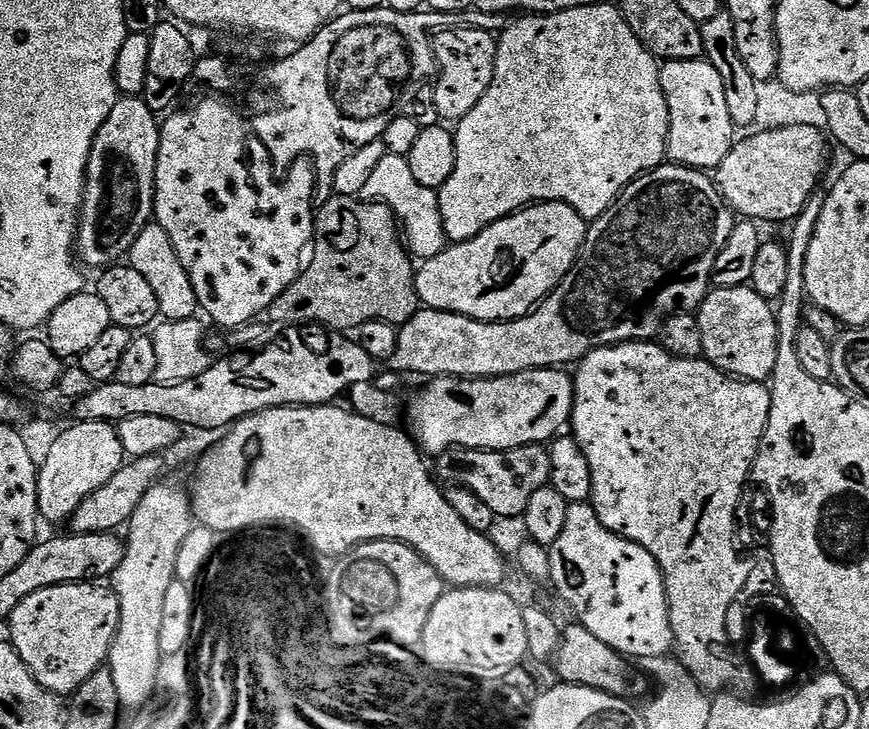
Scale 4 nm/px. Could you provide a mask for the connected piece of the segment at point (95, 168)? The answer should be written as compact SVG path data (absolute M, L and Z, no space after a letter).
M121 95L116 101L114 110L110 110L110 118L106 118L106 122L102 122L102 130L98 130L98 134L92 143L90 150L90 158L88 159L88 172L84 176L84 205L80 208L80 223L76 226L76 246L75 251L78 253L78 260L81 265L96 268L95 270L103 270L109 266L115 265L117 262L123 261L127 257L128 251L134 246L134 238L138 238L138 234L142 234L142 230L153 223L154 213L154 194L156 193L156 163L158 162L158 142L160 141L160 125L157 113L150 110L150 106L146 106L146 102L138 96Z

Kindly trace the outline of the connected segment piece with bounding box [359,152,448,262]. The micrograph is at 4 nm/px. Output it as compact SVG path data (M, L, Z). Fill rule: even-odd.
M388 152L371 173L359 199L363 203L385 204L395 213L397 219L403 224L405 245L413 259L420 262L429 260L437 257L447 247L448 239L445 226L442 224L439 193L415 181L407 157Z

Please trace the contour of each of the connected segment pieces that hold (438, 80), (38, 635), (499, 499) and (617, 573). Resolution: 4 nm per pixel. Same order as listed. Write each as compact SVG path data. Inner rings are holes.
M457 26L435 33L432 49L436 55L438 75L434 80L436 89L432 92L432 104L442 119L458 122L463 116L470 114L474 106L478 106L478 98L486 94L494 78L496 41L497 37L483 26L477 28Z
M96 582L50 586L18 602L18 606L10 617L10 625L12 624L10 643L18 650L22 662L26 662L30 674L34 674L36 681L46 691L56 692L68 698L78 690L78 686L82 686L82 682L86 682L86 678L94 675L101 666L107 665L119 621L118 598L112 592L111 587L101 586Z
M527 444L512 448L508 452L485 452L479 448L457 448L439 453L440 460L434 464L434 472L445 485L470 490L498 518L504 516L523 517L526 502L550 481L550 454L542 444Z
M572 502L569 503L566 510L566 526L562 529L562 534L558 534L558 542L554 542L550 549L550 570L552 571L551 587L560 591L560 596L566 603L572 607L575 619L586 630L590 630L590 634L594 634L594 638L598 638L601 642L606 642L606 646L610 646L615 652L619 652L621 656L629 658L658 658L659 656L667 656L673 651L672 643L672 627L670 626L670 614L668 613L668 599L666 598L666 590L664 589L664 576L660 572L658 562L654 557L646 551L642 546L638 546L634 542L630 542L626 538L622 538L618 534L614 534L610 530L606 530L606 526L602 526L602 522L598 522L598 514L588 502Z

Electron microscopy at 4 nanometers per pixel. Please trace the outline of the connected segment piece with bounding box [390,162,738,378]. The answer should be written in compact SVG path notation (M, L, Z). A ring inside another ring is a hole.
M665 162L660 167L653 168L652 171L639 176L634 183L625 186L620 191L620 197L598 219L588 224L588 233L575 266L573 266L571 272L566 274L566 278L562 278L559 286L549 296L545 296L531 312L518 317L517 320L489 322L487 320L475 320L469 316L459 316L453 312L439 312L433 308L421 307L420 311L414 314L412 320L407 320L404 324L399 325L398 346L390 361L391 371L401 374L421 372L424 378L435 378L437 376L463 376L465 378L509 376L535 368L560 368L561 366L568 366L564 364L572 363L572 365L575 365L584 359L587 352L593 352L596 348L605 348L611 344L626 344L630 340L655 341L660 335L660 325L666 317L679 312L695 313L699 309L700 303L708 297L712 282L712 271L714 270L714 258L718 258L722 246L726 246L726 238L730 238L732 228L737 223L737 217L729 208L728 203L725 202L724 196L716 186L715 179L707 171L699 168L684 168L680 164ZM632 304L636 304L637 310L644 316L632 316Z

